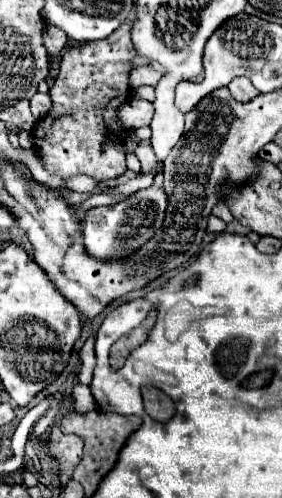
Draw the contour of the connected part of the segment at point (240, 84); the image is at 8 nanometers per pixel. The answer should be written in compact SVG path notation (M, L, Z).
M245 77L233 79L233 83L229 83L229 91L231 91L233 99L239 103L243 103L243 99L253 99L259 95L259 91Z

